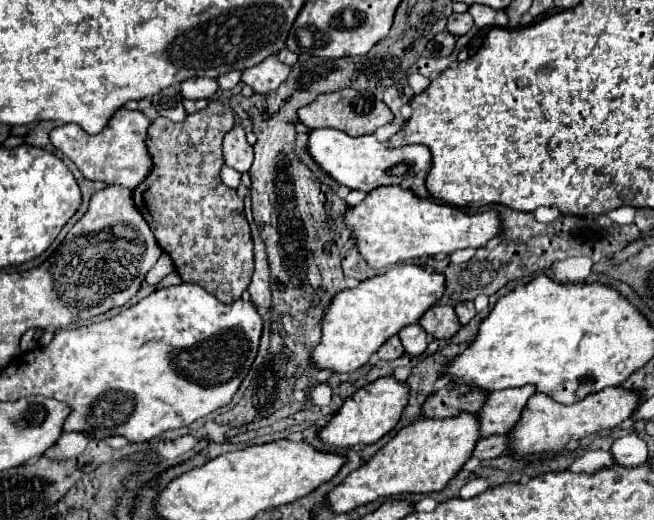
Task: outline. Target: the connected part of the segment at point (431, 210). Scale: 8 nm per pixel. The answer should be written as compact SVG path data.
M378 187L366 195L366 199L342 215L344 225L352 231L356 239L358 253L364 261L382 269L396 265L406 259L448 255L458 249L484 247L492 237L498 235L498 215L494 211L466 215L454 205L436 203L434 199L418 199L410 189L398 187Z

